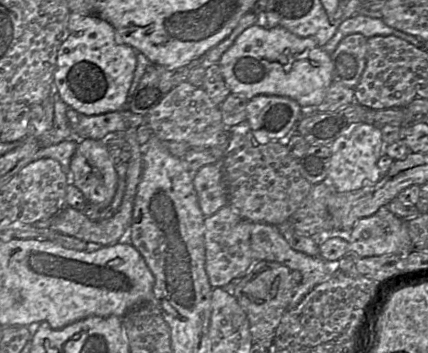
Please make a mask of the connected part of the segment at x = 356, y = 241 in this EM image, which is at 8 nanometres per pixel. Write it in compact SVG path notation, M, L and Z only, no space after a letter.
M382 206L371 216L359 219L351 230L346 232L349 243L349 254L358 257L372 257L384 254L399 254L405 256L412 250L412 242L406 220L399 218Z

